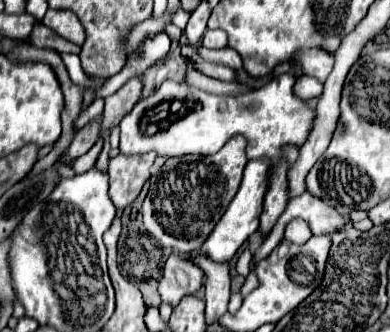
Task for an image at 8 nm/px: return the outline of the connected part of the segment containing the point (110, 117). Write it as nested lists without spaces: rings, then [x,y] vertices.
[[[135,75],[129,79],[115,95],[105,99],[105,111],[103,111],[103,123],[101,123],[101,139],[103,139],[103,149],[97,157],[95,167],[99,171],[107,171],[107,161],[109,161],[109,135],[111,129],[121,123],[121,119],[135,107],[135,103],[141,99],[141,75]]]

